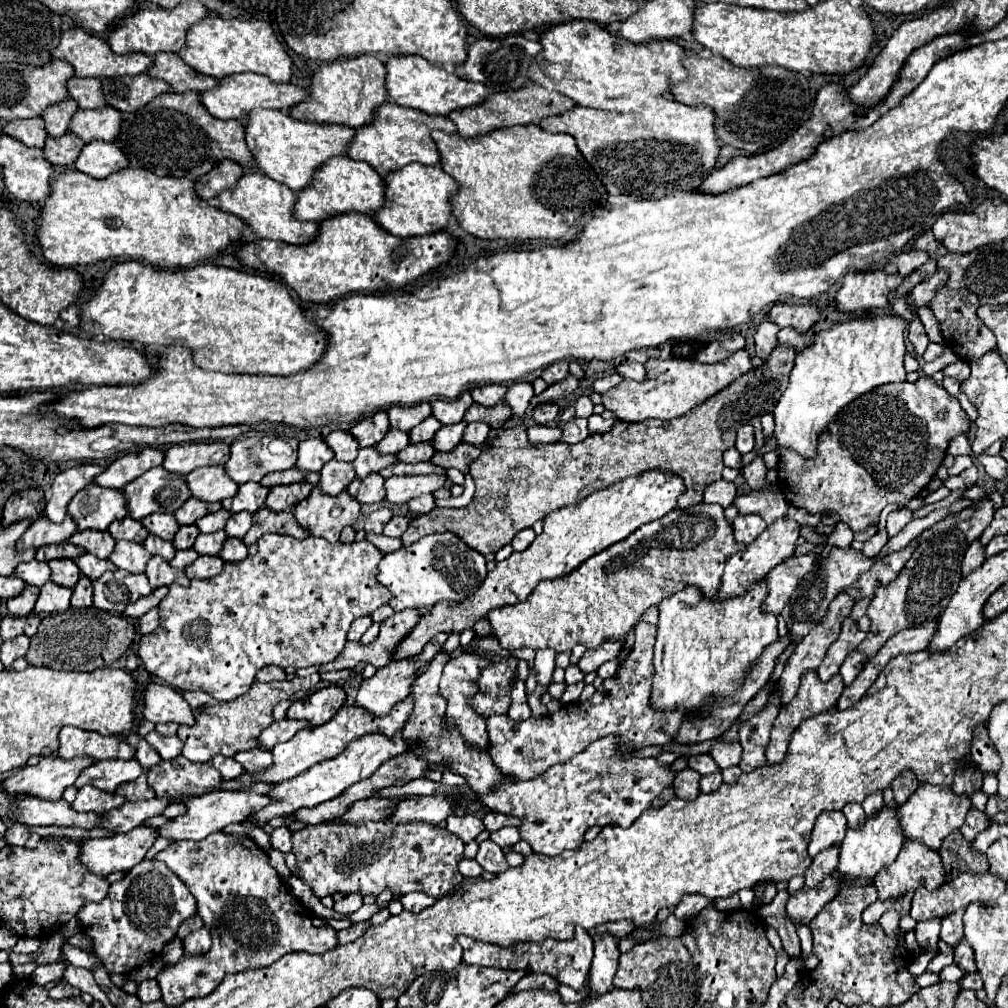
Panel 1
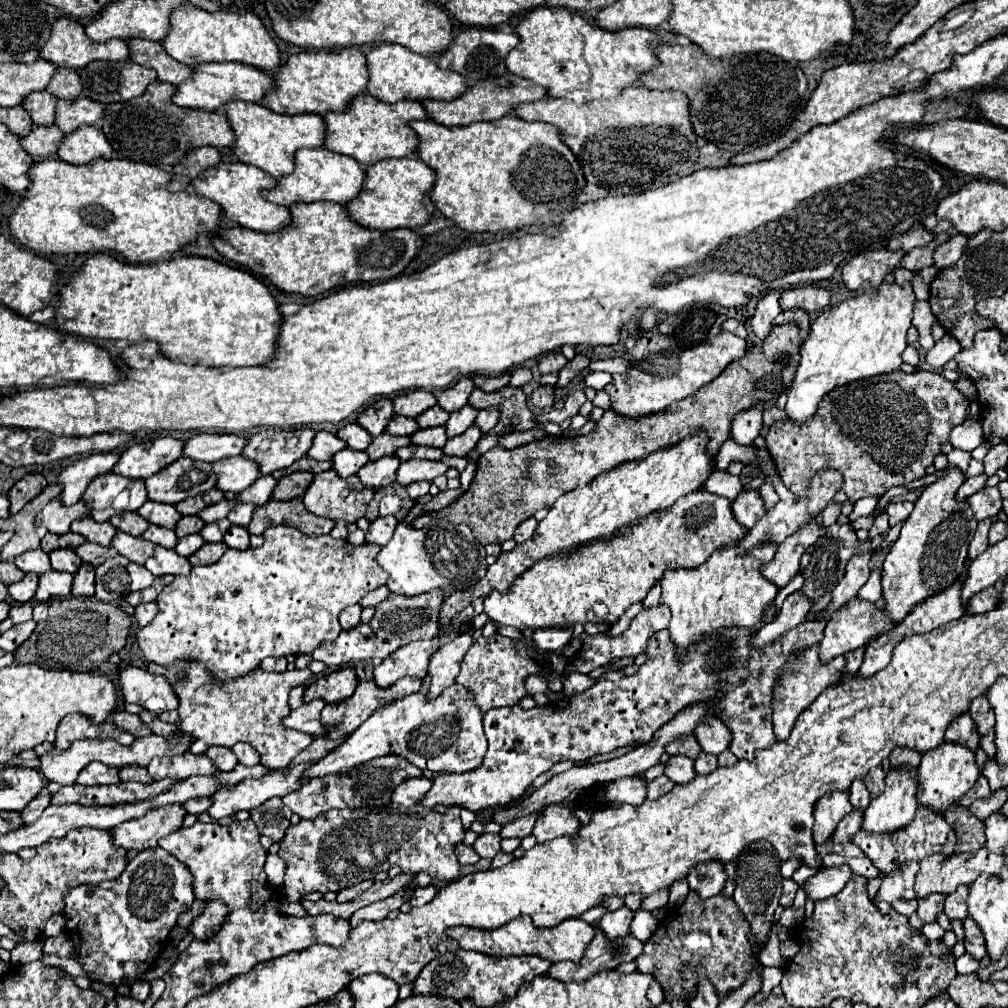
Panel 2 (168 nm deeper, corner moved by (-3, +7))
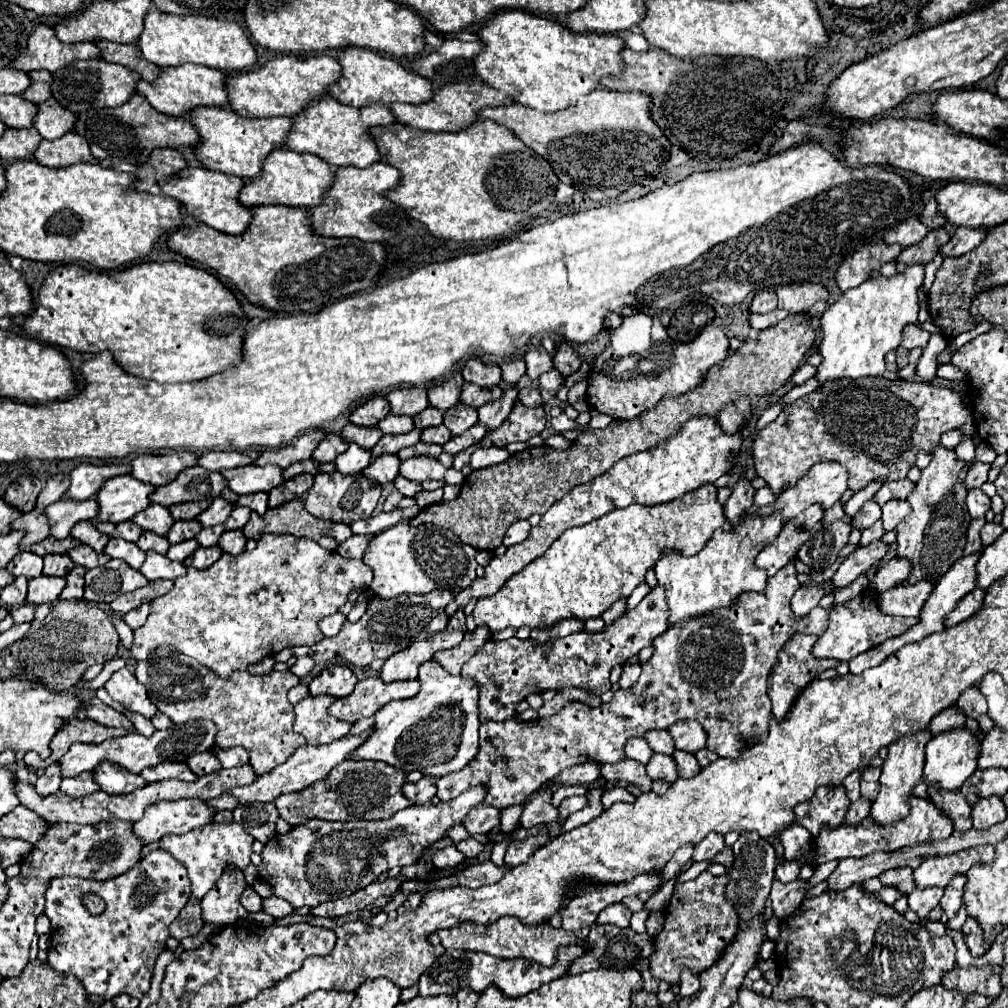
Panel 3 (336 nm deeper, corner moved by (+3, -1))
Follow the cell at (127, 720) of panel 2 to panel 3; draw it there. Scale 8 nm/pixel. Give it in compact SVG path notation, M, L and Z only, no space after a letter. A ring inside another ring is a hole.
M93 698L91 704L85 706L83 712L87 714L89 720L93 720L97 724L103 724L103 726L109 726L109 728L125 728L129 732L135 732L133 724L121 712L115 712L113 708L105 706L99 698Z

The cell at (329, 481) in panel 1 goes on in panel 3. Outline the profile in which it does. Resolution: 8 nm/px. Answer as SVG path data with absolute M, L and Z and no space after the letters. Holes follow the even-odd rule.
M351 444L343 454L337 456L335 466L343 476L353 476L353 474L361 472L363 468L367 468L369 462L371 462L369 450L363 450L363 448Z

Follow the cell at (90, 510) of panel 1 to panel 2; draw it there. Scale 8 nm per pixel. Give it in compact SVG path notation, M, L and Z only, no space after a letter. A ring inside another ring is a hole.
M109 472L89 484L83 500L89 504L93 520L105 522L115 514L139 510L147 502L147 492L141 478L125 478Z

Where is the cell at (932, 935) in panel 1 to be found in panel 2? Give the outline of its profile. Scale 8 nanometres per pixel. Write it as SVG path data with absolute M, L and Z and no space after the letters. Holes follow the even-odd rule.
M933 894L933 896L925 896L925 898L917 900L917 902L919 902L919 906L917 906L917 916L927 924L927 922L935 922L935 920L937 920L937 914L943 910L945 896Z

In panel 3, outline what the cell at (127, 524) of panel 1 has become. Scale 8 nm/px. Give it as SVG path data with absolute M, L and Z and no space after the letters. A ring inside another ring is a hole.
M97 522L95 524L99 532L111 536L111 538L123 538L129 542L137 542L141 536L141 528L133 522L121 522L121 524L113 524L113 522Z

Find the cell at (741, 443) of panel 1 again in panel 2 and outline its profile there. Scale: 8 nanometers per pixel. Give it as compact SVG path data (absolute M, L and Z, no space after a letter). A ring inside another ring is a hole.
M755 404L753 408L747 408L745 412L739 412L731 420L731 436L741 446L751 446L753 440L759 436L759 430L763 428L763 404Z

